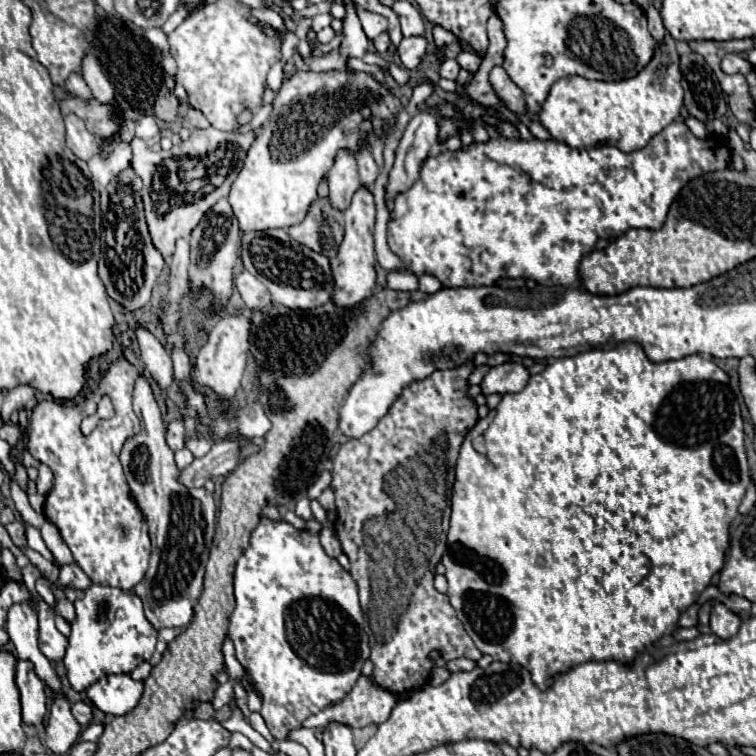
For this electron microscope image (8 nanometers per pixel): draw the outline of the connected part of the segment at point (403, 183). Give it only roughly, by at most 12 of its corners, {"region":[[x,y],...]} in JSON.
{"region":[[421,109],[407,125],[385,199],[393,201],[419,177],[437,141],[439,117]]}

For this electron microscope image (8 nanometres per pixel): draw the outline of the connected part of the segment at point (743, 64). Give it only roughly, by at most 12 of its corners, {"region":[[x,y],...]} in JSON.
{"region":[[727,53],[721,69],[725,73],[751,71],[751,63],[739,53]]}

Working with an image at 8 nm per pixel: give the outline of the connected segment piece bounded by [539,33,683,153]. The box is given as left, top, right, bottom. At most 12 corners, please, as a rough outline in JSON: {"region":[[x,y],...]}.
{"region":[[667,33],[631,79],[559,79],[539,119],[553,139],[631,153],[683,107]]}

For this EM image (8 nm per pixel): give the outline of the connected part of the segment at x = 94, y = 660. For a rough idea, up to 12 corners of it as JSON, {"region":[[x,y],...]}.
{"region":[[93,583],[63,657],[85,691],[151,659],[137,595]]}

